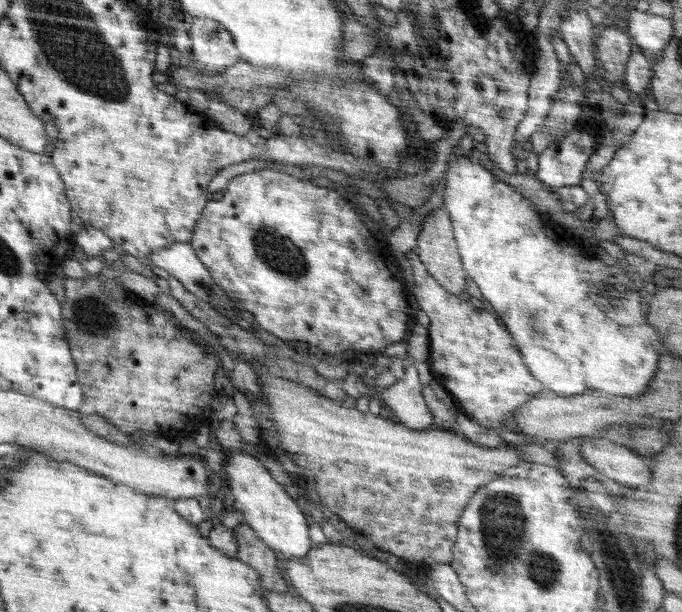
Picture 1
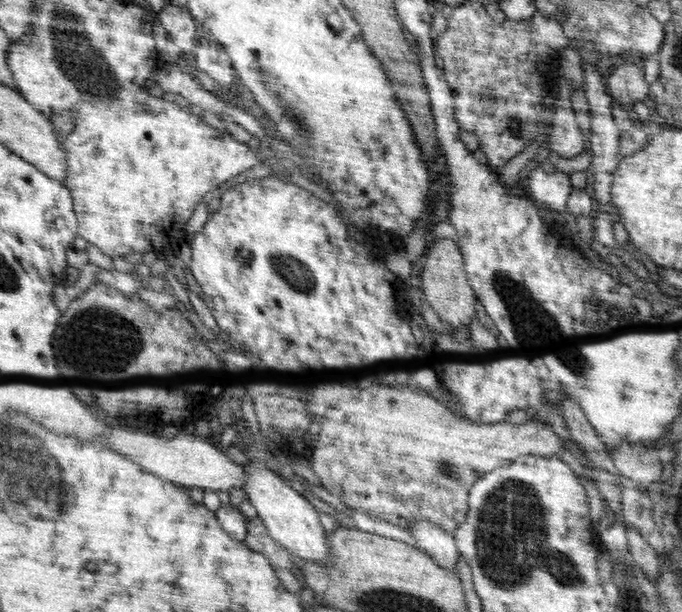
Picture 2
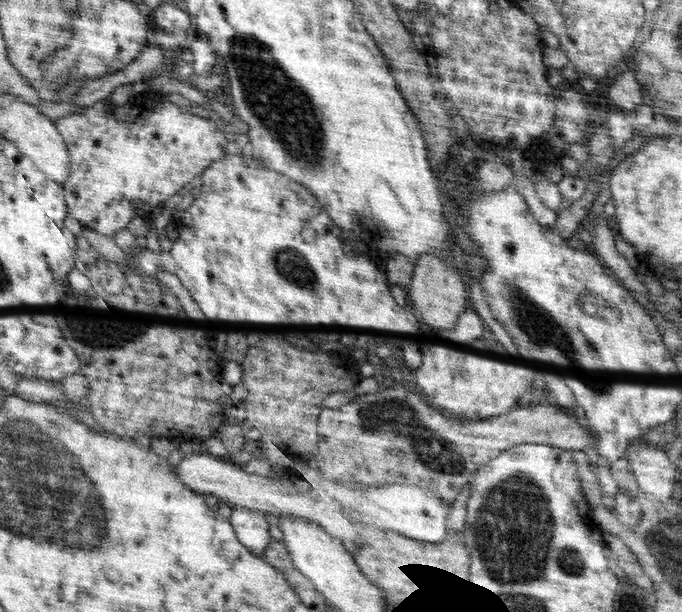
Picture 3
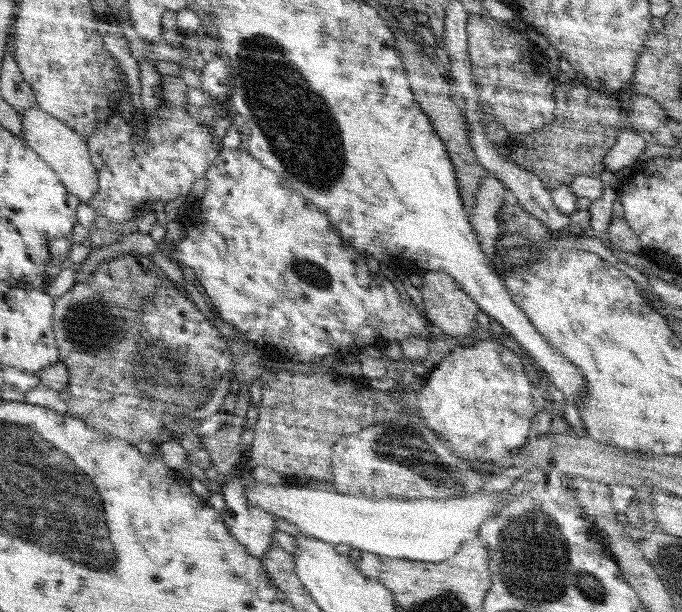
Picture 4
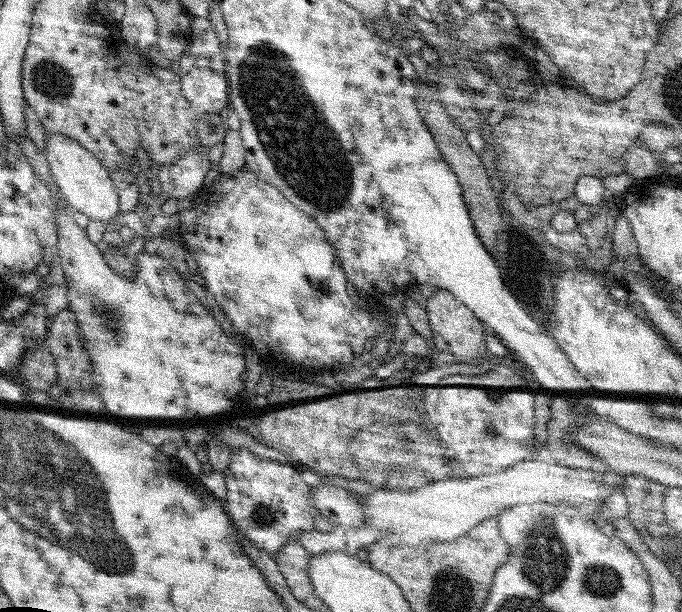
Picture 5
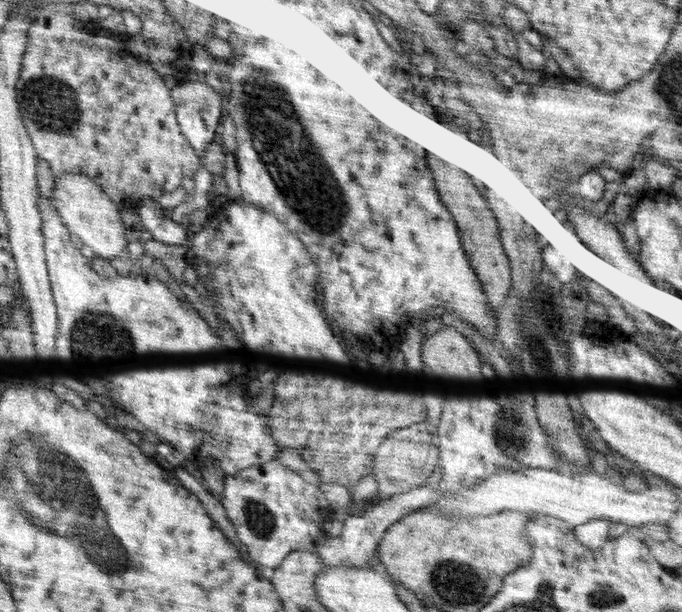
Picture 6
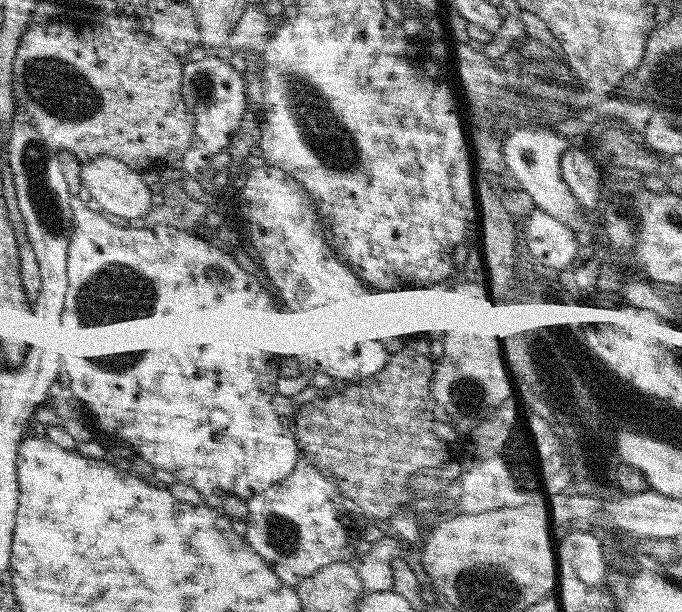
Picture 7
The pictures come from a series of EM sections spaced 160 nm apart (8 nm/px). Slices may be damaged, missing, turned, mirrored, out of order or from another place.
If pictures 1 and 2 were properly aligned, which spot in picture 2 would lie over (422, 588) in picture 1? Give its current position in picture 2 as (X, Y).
(421, 574)

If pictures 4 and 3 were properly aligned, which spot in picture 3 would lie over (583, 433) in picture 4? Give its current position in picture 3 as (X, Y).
(575, 401)

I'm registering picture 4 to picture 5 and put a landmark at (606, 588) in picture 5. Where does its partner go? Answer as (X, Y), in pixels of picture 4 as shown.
(606, 595)

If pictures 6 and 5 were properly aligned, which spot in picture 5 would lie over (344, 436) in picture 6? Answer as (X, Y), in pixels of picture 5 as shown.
(350, 440)

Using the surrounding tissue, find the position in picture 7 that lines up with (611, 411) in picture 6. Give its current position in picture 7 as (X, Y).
(605, 431)

